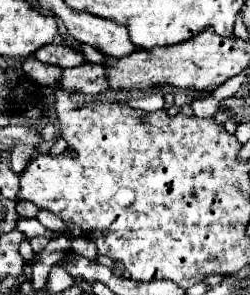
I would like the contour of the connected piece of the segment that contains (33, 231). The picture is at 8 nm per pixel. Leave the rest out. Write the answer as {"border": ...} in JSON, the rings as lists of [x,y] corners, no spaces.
{"border":[[[22,219],[18,221],[16,229],[25,234],[27,239],[43,236],[48,239],[57,238],[57,234],[49,232],[37,219]]]}

